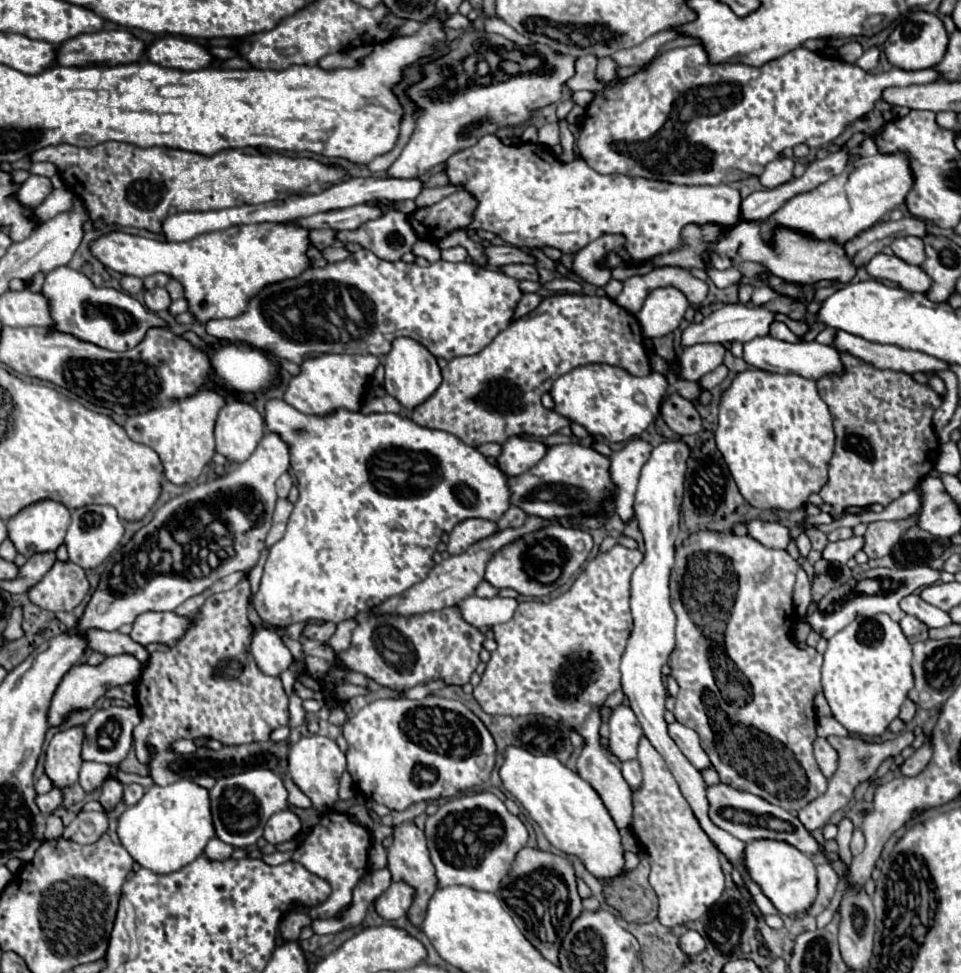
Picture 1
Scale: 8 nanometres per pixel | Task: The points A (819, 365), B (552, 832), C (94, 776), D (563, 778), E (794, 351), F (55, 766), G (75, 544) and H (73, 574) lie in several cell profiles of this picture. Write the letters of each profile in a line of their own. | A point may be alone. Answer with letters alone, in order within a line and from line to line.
A E
B D
C
F
G
H

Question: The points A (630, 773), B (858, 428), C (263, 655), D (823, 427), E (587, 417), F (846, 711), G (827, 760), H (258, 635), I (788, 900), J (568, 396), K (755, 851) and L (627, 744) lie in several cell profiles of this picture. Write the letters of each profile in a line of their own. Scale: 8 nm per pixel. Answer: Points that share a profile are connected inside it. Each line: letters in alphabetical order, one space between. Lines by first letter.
A
B
C H
D
E J
F
G
I K
L

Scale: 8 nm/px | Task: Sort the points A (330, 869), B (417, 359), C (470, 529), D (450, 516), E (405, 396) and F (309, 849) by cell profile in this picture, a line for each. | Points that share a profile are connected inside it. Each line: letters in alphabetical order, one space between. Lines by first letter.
A F
B E
C
D

